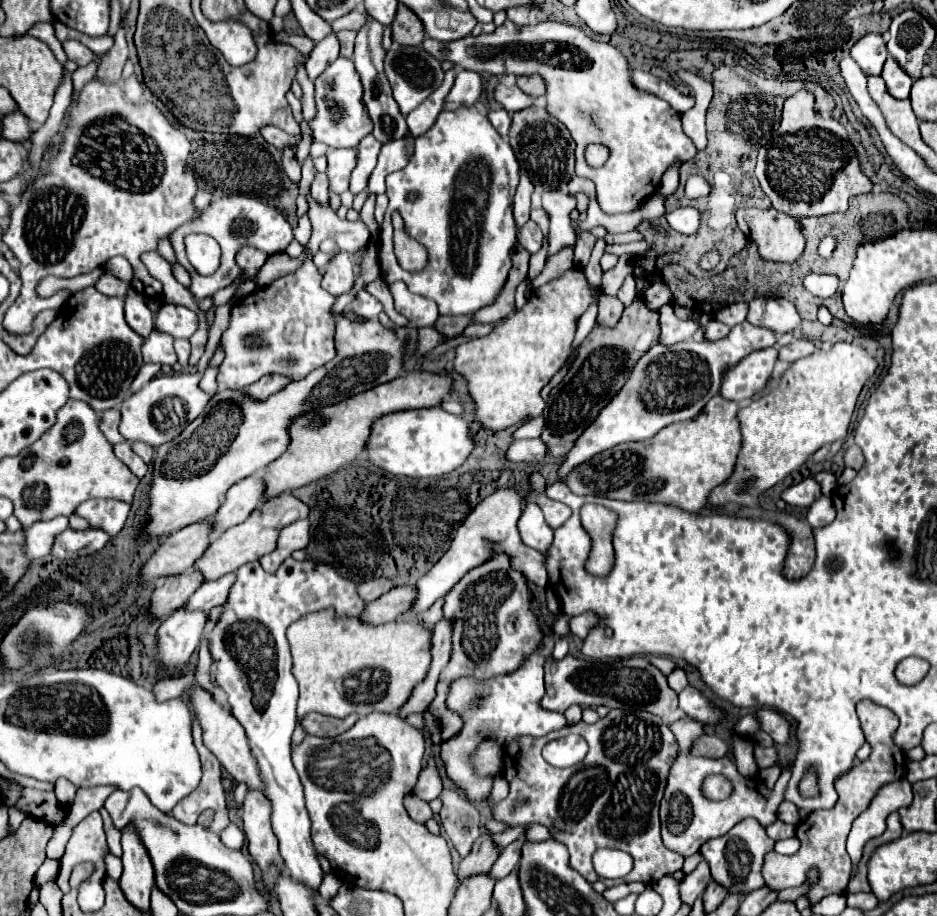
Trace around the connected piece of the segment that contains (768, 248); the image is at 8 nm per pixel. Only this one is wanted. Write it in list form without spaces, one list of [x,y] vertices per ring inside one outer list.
[[[738,210],[736,212],[736,220],[738,220],[738,228],[752,240],[758,244],[758,252],[764,260],[770,262],[796,262],[802,252],[804,252],[804,232],[802,232],[802,224],[792,218],[786,216],[782,212],[776,210]]]

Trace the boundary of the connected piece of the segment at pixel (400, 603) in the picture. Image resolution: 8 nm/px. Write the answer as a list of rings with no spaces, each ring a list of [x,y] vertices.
[[[412,584],[396,586],[384,596],[380,596],[378,600],[370,602],[368,608],[362,612],[362,618],[368,624],[386,624],[386,622],[398,620],[412,608],[416,598],[418,598],[416,586]]]

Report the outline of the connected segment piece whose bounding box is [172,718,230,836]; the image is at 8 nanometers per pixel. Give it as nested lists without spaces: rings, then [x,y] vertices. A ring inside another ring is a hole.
[[[194,718],[194,746],[200,754],[200,764],[202,764],[202,780],[198,784],[198,788],[194,792],[190,792],[188,796],[184,796],[172,810],[172,816],[178,822],[184,824],[196,824],[197,818],[201,811],[214,808],[214,820],[208,826],[210,832],[214,832],[216,836],[220,836],[230,820],[228,820],[228,810],[226,810],[226,796],[220,784],[220,762],[216,760],[216,756],[212,756],[212,752],[202,744],[202,730],[198,720]]]

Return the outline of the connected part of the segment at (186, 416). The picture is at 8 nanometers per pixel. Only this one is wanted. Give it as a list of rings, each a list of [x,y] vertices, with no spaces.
[[[200,372],[192,374],[164,374],[152,378],[140,392],[132,394],[122,402],[122,422],[120,422],[120,434],[128,442],[146,442],[154,450],[170,440],[174,440],[192,420],[196,420],[208,400],[210,394],[204,394],[198,388]]]

